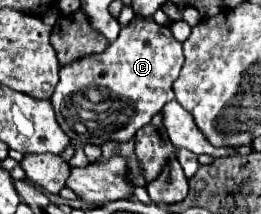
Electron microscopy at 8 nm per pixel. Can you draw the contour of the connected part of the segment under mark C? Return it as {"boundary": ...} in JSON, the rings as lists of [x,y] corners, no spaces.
{"boundary":[[[136,16],[124,30],[120,30],[120,36],[112,44],[108,44],[106,52],[86,56],[70,66],[60,68],[60,82],[50,98],[52,108],[56,112],[56,122],[70,136],[72,142],[98,146],[106,140],[126,142],[142,126],[146,126],[152,120],[152,116],[164,108],[164,104],[174,100],[172,84],[178,78],[182,64],[182,44],[174,40],[170,28],[158,26],[154,18]]]}

